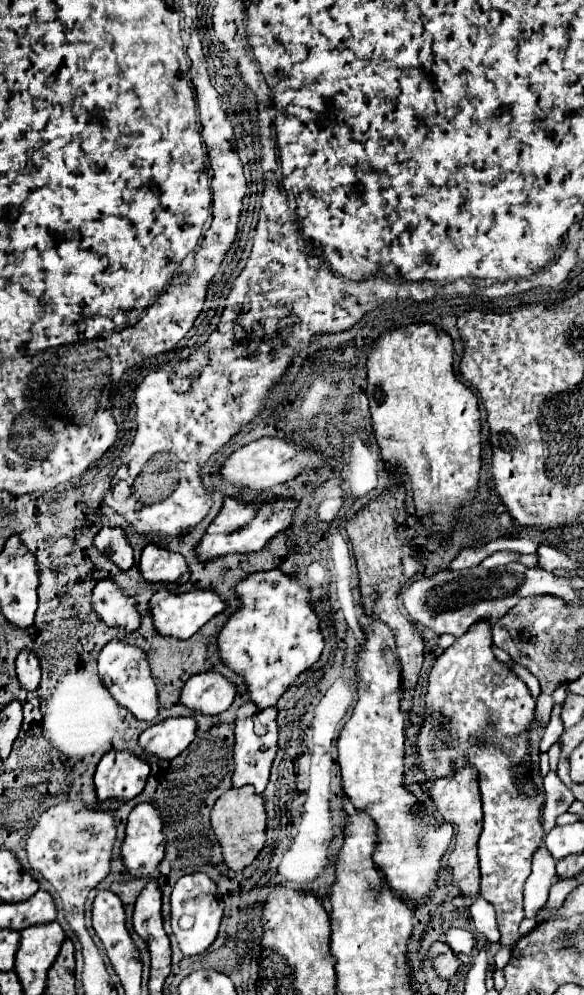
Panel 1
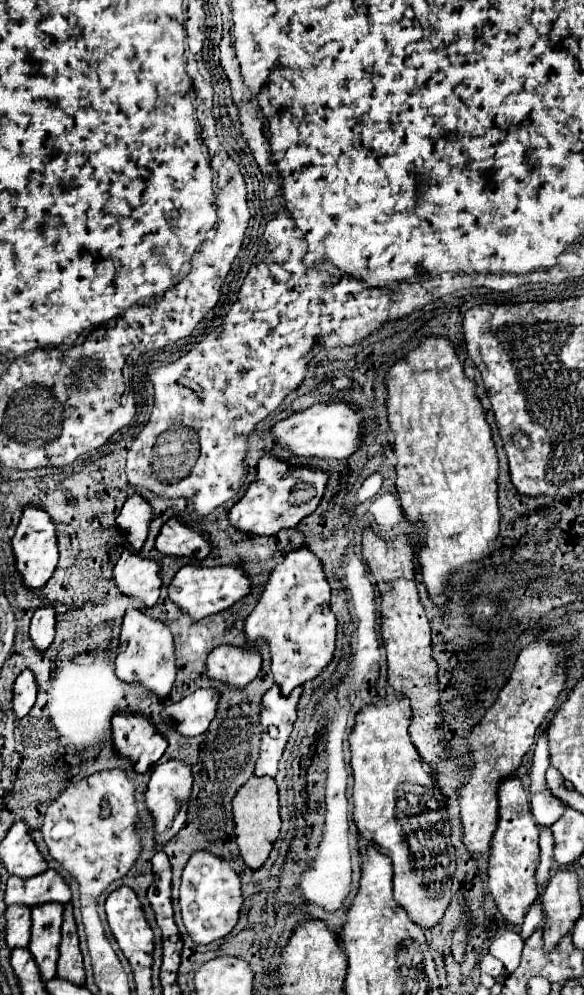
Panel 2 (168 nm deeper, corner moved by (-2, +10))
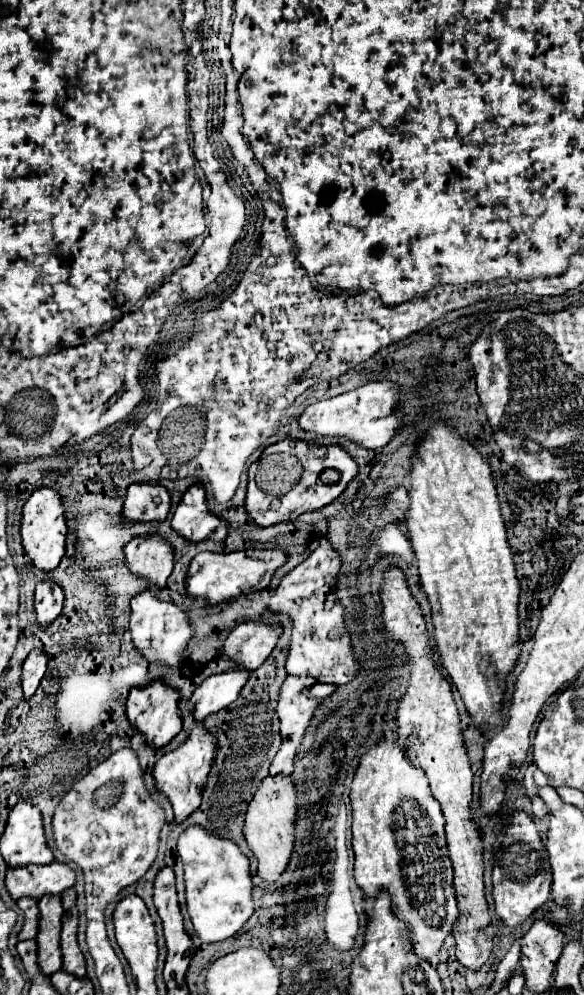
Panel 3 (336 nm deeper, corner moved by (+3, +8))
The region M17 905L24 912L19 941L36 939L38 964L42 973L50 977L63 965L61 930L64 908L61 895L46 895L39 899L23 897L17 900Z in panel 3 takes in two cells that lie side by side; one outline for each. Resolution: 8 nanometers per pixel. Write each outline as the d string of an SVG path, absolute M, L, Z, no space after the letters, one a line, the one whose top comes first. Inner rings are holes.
M46 895L39 898L39 932L36 935L38 964L42 973L50 975L62 969L61 930L64 908L61 895Z
M23 897L17 900L18 907L24 912L23 928L18 934L19 941L35 939L39 932L39 899Z

